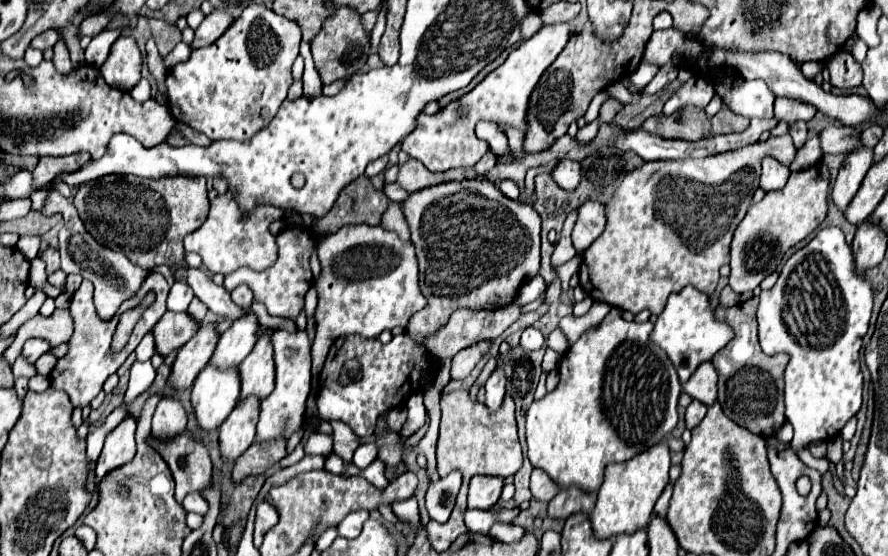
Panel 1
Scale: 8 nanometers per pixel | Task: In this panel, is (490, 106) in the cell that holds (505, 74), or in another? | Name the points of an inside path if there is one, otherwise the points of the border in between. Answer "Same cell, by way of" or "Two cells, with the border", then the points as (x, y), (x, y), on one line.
Same cell, by way of (499, 91)

